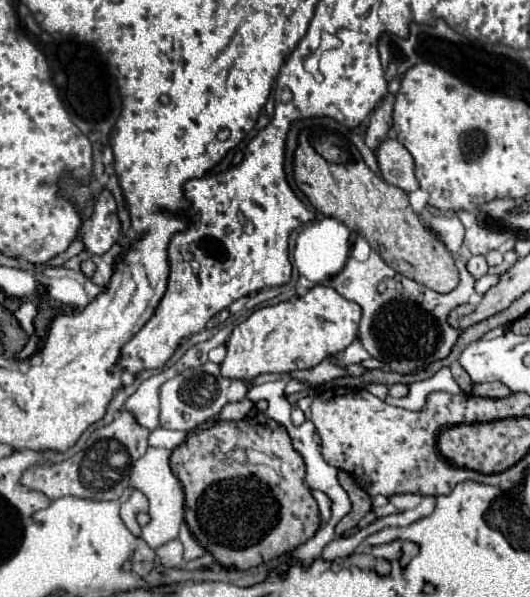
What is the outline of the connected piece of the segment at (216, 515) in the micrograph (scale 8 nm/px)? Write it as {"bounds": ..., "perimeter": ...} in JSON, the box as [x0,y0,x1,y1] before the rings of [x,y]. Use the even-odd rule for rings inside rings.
{"bounds":[170,413,320,571],"perimeter":[[[258,413],[252,419],[244,419],[234,423],[236,435],[238,435],[238,455],[234,455],[234,465],[226,465],[226,461],[220,461],[216,457],[216,447],[224,441],[224,433],[216,433],[218,425],[206,429],[206,431],[192,431],[170,455],[170,467],[172,473],[180,479],[184,487],[184,521],[190,529],[190,533],[196,537],[196,541],[212,553],[212,557],[224,567],[224,569],[240,569],[248,571],[252,567],[258,567],[262,563],[268,563],[272,559],[278,559],[290,551],[294,551],[298,545],[306,543],[320,527],[320,511],[316,505],[316,499],[310,493],[310,487],[304,483],[304,461],[294,451],[290,437],[284,427],[268,419],[264,413]],[[256,447],[258,451],[266,449],[266,455],[274,455],[282,461],[282,473],[278,477],[254,477],[256,467],[248,463],[246,449]]]}

